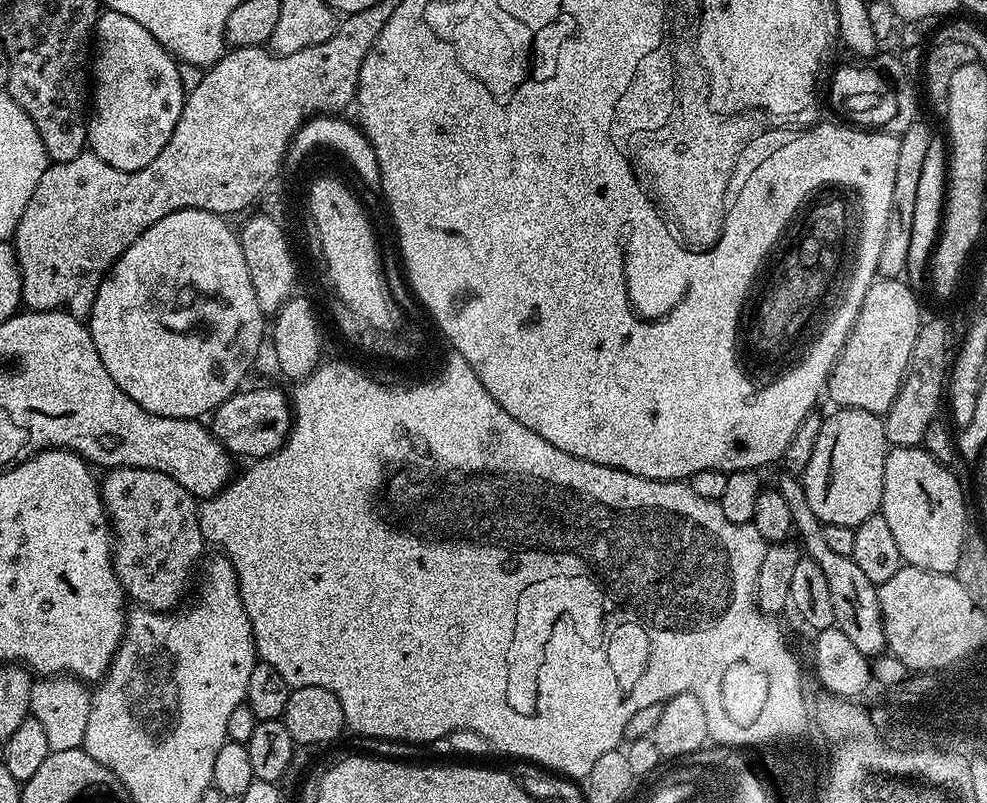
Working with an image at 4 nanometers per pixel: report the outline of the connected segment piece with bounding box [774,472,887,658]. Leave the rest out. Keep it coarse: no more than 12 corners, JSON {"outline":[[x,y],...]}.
{"outline":[[780,473],[805,555],[822,568],[835,627],[864,656],[887,644],[877,585],[828,547],[803,481]]}

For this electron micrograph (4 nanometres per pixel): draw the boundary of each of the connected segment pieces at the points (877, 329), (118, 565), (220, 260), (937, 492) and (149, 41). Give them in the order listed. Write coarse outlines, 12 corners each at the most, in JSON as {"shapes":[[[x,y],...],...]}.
{"shapes":[[[878,278],[828,379],[833,405],[890,410],[922,325]],[[158,470],[99,481],[129,601],[181,607],[206,541],[197,497]],[[178,210],[86,317],[138,406],[241,391],[266,313],[235,227]],[[922,446],[886,458],[880,512],[905,565],[955,573],[968,508]],[[96,17],[90,151],[150,166],[182,114],[179,67],[146,26]]]}

